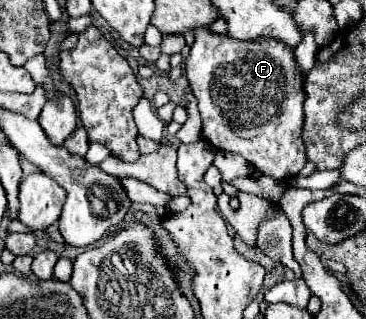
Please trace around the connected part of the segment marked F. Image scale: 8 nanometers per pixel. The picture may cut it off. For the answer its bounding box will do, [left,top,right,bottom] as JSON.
[185,27,307,181]

